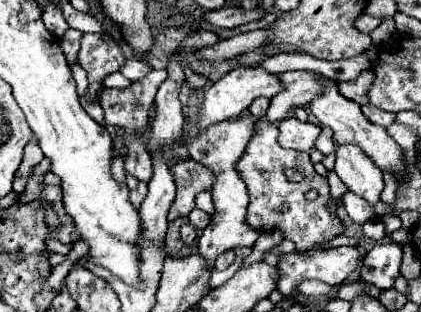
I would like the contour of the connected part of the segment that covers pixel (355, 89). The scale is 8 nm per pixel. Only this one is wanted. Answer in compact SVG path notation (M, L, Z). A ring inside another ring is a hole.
M365 70L359 78L355 78L355 80L351 80L351 82L339 82L337 86L339 86L339 92L341 92L345 98L355 100L359 106L365 106L365 104L369 104L367 92L369 92L373 80L375 80L373 70Z

